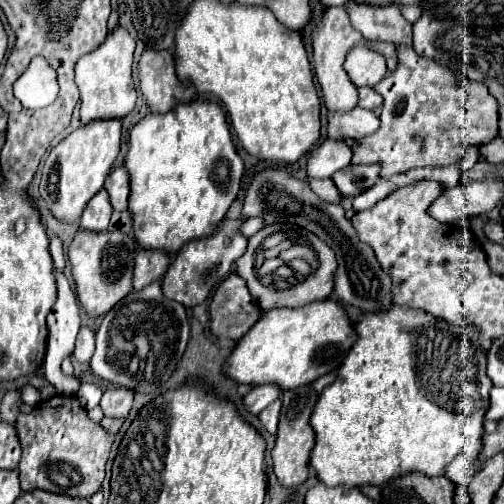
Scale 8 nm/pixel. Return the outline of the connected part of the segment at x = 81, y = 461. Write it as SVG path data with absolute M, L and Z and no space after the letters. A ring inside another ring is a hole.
M53 395L33 407L31 413L19 413L15 427L23 449L19 461L19 481L23 491L43 489L85 499L99 491L113 435L107 435L101 425L93 423L73 395Z

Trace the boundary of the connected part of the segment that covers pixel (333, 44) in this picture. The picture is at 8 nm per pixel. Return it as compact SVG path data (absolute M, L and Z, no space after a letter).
M329 7L323 15L323 21L313 31L313 61L315 61L315 75L323 93L323 101L327 111L331 113L349 113L357 107L357 87L349 81L343 61L347 51L363 41L359 31L353 29L349 13L345 7Z

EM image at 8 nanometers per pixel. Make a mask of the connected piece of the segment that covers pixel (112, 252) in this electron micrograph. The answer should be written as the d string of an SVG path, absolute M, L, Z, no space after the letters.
M83 231L75 233L69 247L69 261L73 267L73 279L77 283L77 299L91 317L103 317L115 303L119 303L131 289L135 245L131 237L121 231Z

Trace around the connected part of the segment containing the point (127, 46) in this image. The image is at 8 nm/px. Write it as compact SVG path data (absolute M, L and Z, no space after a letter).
M117 25L105 41L91 53L83 55L75 65L75 83L81 91L81 121L125 117L133 111L137 101L137 91L133 85L133 51L135 39L123 25Z

